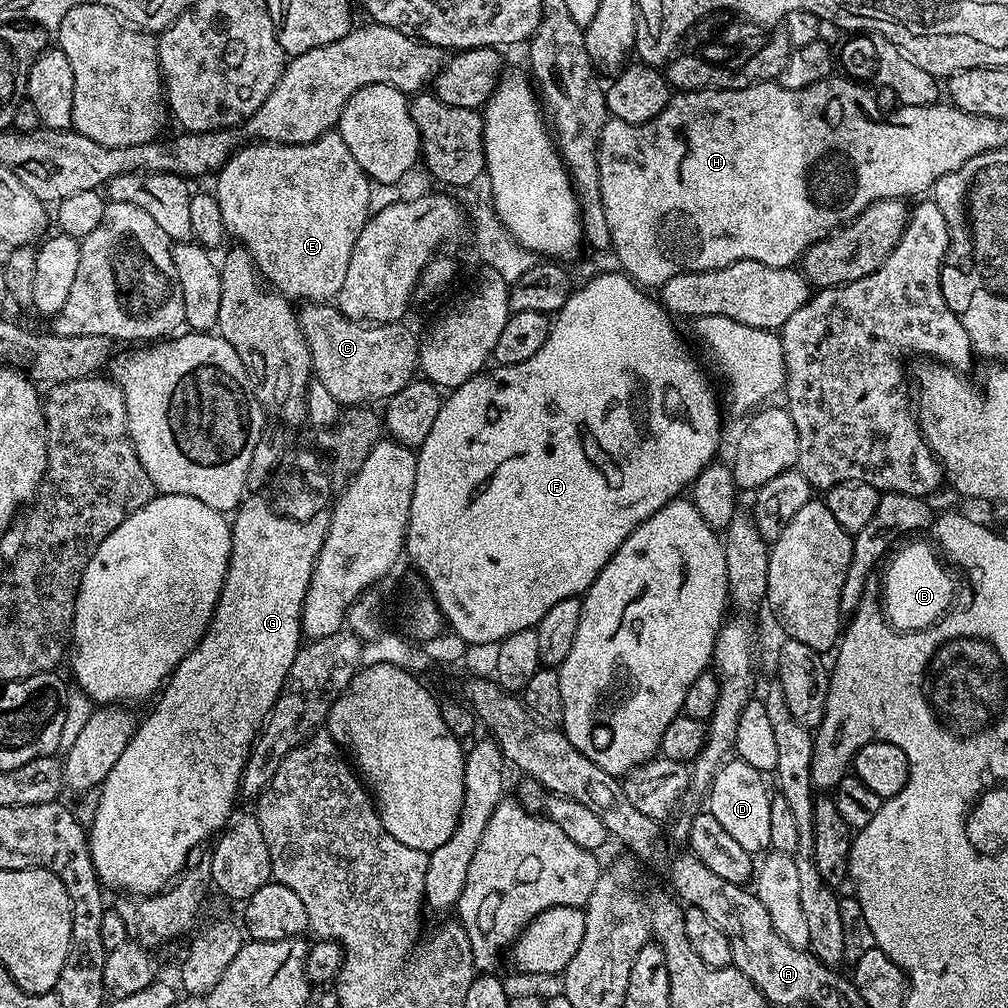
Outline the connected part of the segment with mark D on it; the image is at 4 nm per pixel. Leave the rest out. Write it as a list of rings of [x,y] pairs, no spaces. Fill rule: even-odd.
[[[732,758],[721,765],[708,791],[708,810],[714,814],[726,834],[738,842],[747,852],[760,854],[770,845],[770,802],[772,796],[764,785],[765,773],[754,770],[754,766]]]

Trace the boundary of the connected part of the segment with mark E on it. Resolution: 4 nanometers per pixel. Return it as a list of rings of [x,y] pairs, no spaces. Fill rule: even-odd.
[[[333,130],[320,136],[309,144],[265,144],[263,142],[248,142],[236,149],[235,154],[220,167],[215,173],[216,188],[214,195],[216,207],[222,210],[224,225],[228,231],[228,236],[233,241],[239,242],[244,251],[251,256],[256,263],[256,271],[275,291],[282,296],[287,296],[289,301],[307,302],[309,304],[322,304],[335,301],[336,295],[342,290],[342,282],[346,279],[346,270],[350,266],[350,254],[354,250],[354,242],[358,242],[358,234],[362,234],[362,226],[368,223],[370,207],[368,203],[372,200],[372,188],[368,175],[358,166],[354,154],[350,154],[346,142],[342,142],[339,131]]]

